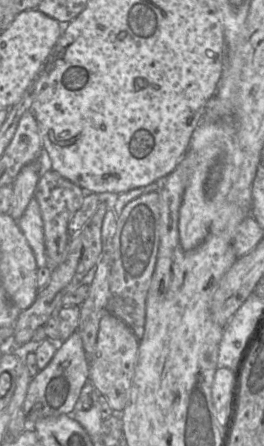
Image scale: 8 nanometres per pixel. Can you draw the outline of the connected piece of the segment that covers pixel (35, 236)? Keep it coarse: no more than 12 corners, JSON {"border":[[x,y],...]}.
{"border":[[32,198],[17,224],[38,267],[48,266],[43,219]]}

